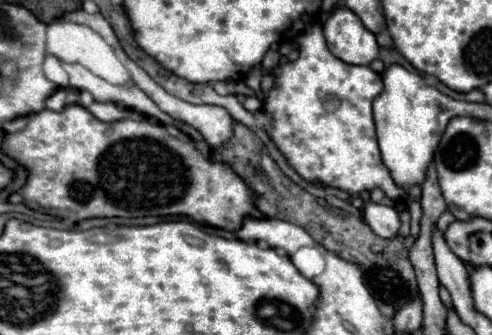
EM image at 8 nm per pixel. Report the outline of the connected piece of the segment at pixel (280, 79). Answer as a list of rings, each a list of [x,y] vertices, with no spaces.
[[[314,22],[300,36],[300,56],[294,62],[274,66],[270,74],[274,76],[274,84],[266,92],[264,104],[260,108],[260,112],[268,120],[266,132],[276,144],[276,148],[282,152],[286,162],[306,182],[338,188],[342,192],[348,192],[350,196],[380,188],[392,200],[408,198],[408,192],[392,180],[378,150],[376,126],[372,118],[372,100],[382,92],[382,76],[378,72],[374,72],[370,66],[352,66],[344,64],[342,60],[336,60],[336,56],[332,56],[328,52],[328,46],[324,44],[320,24]]]

